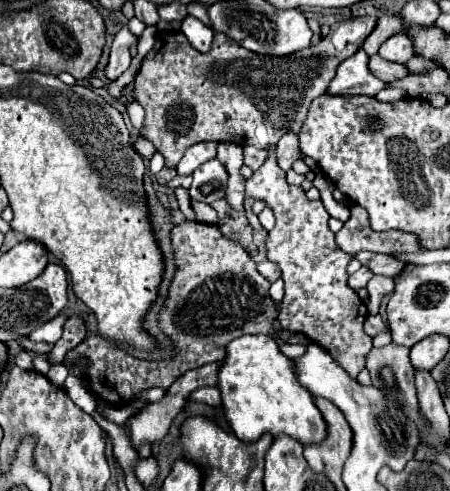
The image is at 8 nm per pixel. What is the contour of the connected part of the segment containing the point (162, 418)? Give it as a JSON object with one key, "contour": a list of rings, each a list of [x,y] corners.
{"contour":[[[213,362],[213,364],[205,364],[205,366],[199,366],[199,368],[195,368],[195,370],[189,370],[189,372],[181,374],[181,376],[173,382],[173,386],[167,390],[167,394],[165,394],[163,400],[153,402],[153,404],[147,404],[137,416],[129,418],[129,420],[127,420],[127,426],[131,428],[131,444],[133,444],[133,446],[141,446],[143,442],[151,442],[151,444],[153,444],[153,442],[161,440],[161,438],[169,432],[169,426],[171,426],[173,418],[185,408],[185,402],[187,402],[189,394],[191,394],[193,390],[201,388],[201,386],[213,386],[213,384],[215,384],[215,374],[217,374],[217,370],[219,370],[219,362]]]}

